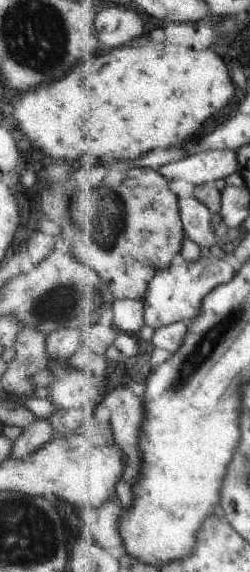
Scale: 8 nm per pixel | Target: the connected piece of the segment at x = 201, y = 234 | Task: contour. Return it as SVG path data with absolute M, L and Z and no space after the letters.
M196 196L180 199L183 222L186 234L201 246L215 246L217 234L215 234L214 212L202 200Z

